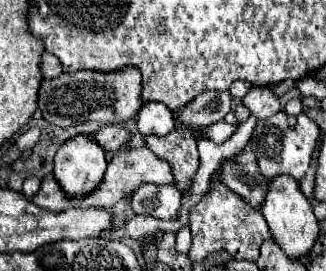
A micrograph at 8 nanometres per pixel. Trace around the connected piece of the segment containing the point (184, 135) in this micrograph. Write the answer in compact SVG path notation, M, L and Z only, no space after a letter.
M178 126L166 136L146 136L144 142L158 158L172 162L172 170L176 170L176 188L180 192L190 188L190 180L198 170L198 150L192 132Z

